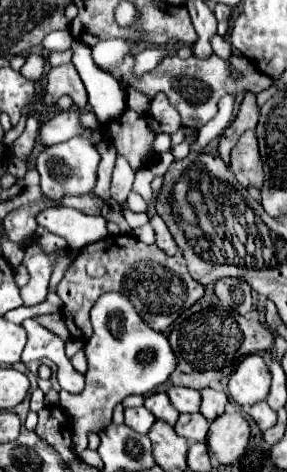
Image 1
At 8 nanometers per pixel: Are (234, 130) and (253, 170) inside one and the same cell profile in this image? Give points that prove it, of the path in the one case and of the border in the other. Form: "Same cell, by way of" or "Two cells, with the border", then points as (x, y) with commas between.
Two cells, with the border (228, 163), (230, 162), (231, 150), (237, 145), (239, 138), (247, 130), (255, 130)

